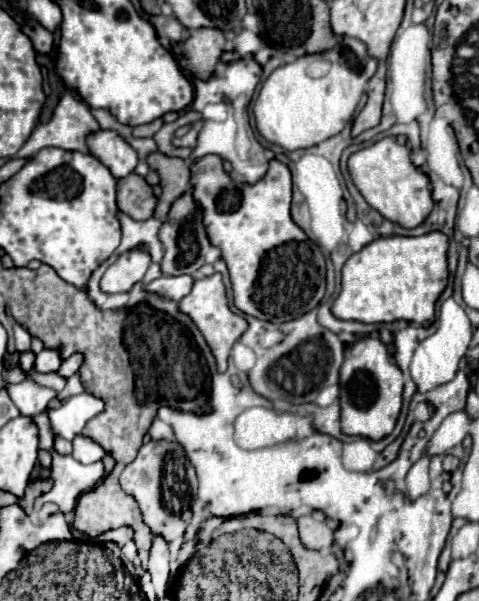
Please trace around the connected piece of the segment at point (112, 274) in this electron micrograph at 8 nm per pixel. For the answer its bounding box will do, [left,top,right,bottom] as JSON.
[100,250,150,294]

